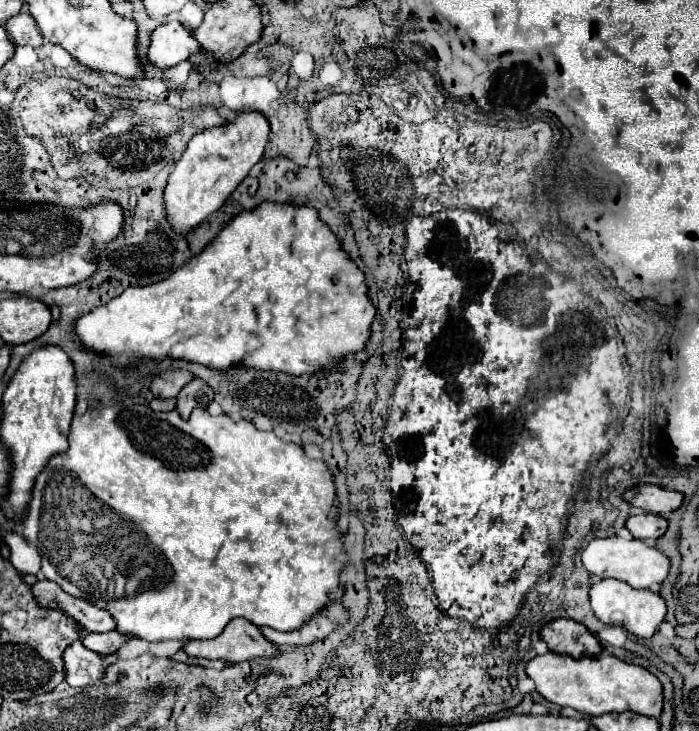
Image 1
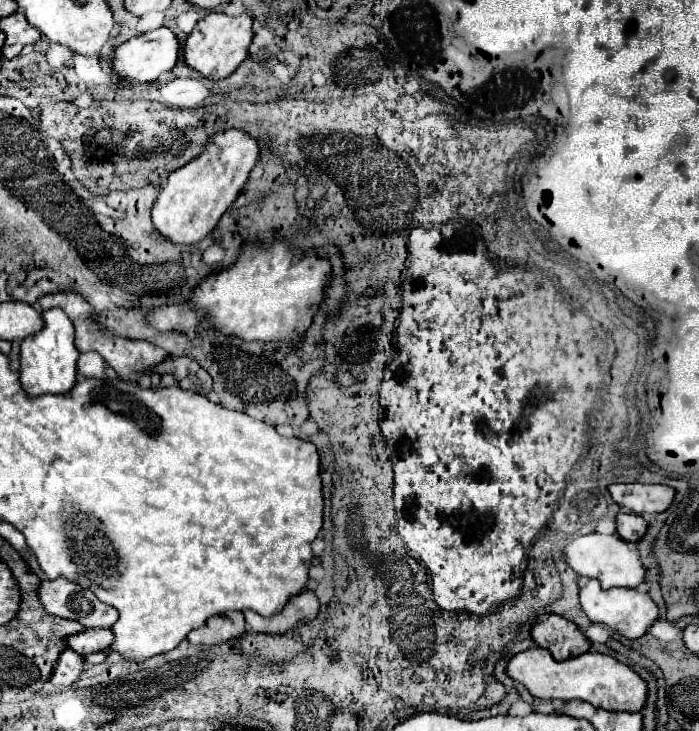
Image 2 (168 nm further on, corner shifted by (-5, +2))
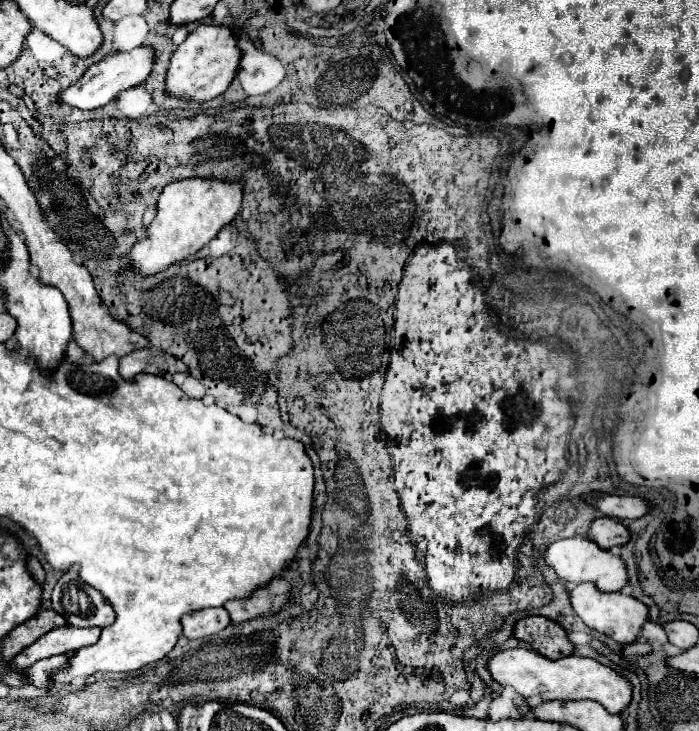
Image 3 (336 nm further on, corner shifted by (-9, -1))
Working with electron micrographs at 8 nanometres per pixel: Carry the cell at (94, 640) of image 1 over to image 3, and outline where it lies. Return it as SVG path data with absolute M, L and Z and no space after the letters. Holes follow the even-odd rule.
M66 625L66 627L60 627L60 629L52 629L46 635L42 635L36 643L26 647L22 653L18 653L16 659L12 661L12 665L16 669L26 669L40 659L60 655L60 653L78 651L80 647L88 647L88 645L96 643L98 637L100 637L98 627L80 629L80 627Z

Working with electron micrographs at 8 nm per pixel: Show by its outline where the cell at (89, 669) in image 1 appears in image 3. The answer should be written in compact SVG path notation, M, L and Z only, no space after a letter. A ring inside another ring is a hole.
M54 655L54 657L36 661L32 667L26 669L26 675L32 685L48 689L48 687L52 687L52 671L58 671L60 667L68 667L66 655Z

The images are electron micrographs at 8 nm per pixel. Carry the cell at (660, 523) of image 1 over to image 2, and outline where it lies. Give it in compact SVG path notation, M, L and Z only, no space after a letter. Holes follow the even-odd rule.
M624 512L616 514L616 534L624 542L638 542L644 536L646 528L648 528L648 524L642 516L624 514Z

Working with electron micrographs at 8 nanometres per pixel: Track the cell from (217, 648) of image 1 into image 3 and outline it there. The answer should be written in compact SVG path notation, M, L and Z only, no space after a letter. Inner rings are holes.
M224 607L220 609L204 609L196 611L192 615L182 617L184 625L184 637L188 639L202 639L214 633L220 633L230 625L230 615Z

